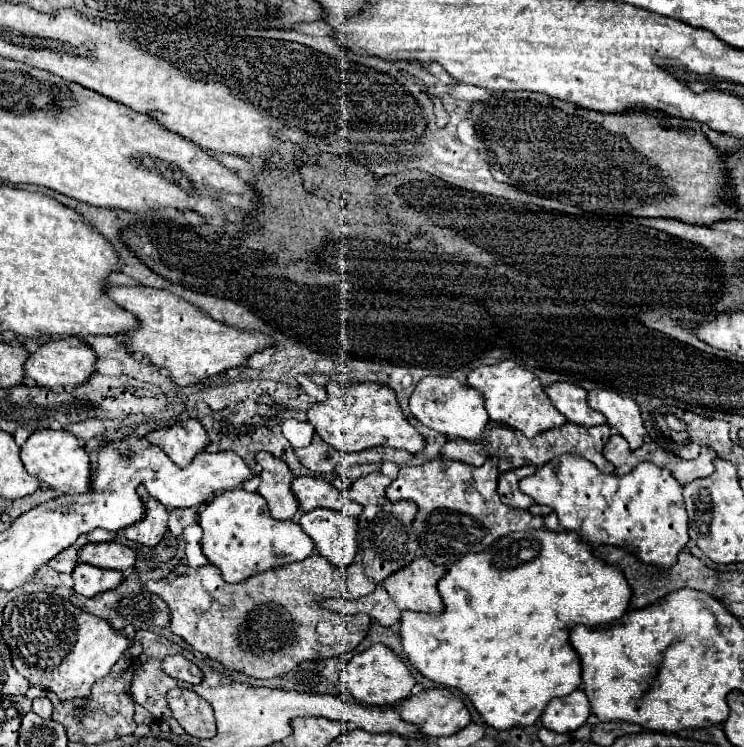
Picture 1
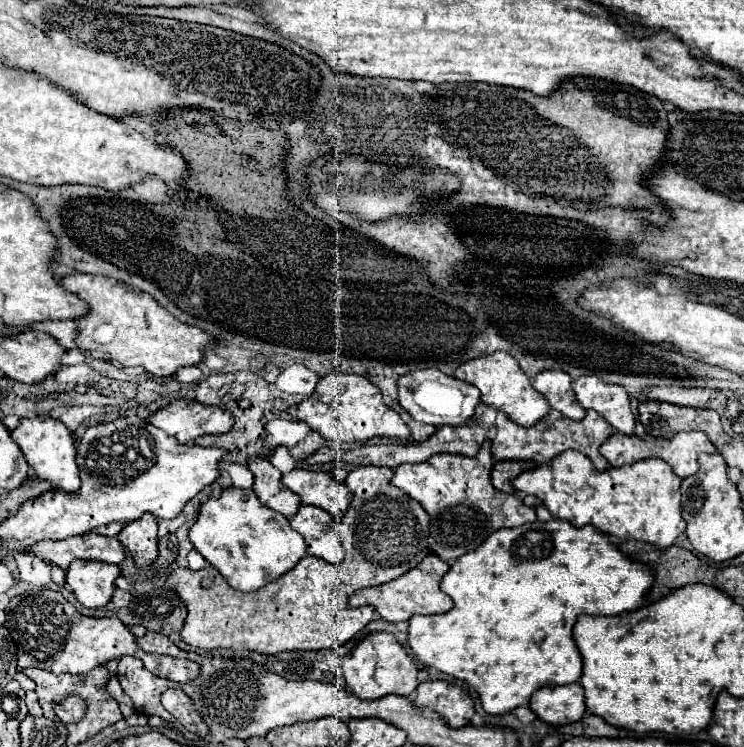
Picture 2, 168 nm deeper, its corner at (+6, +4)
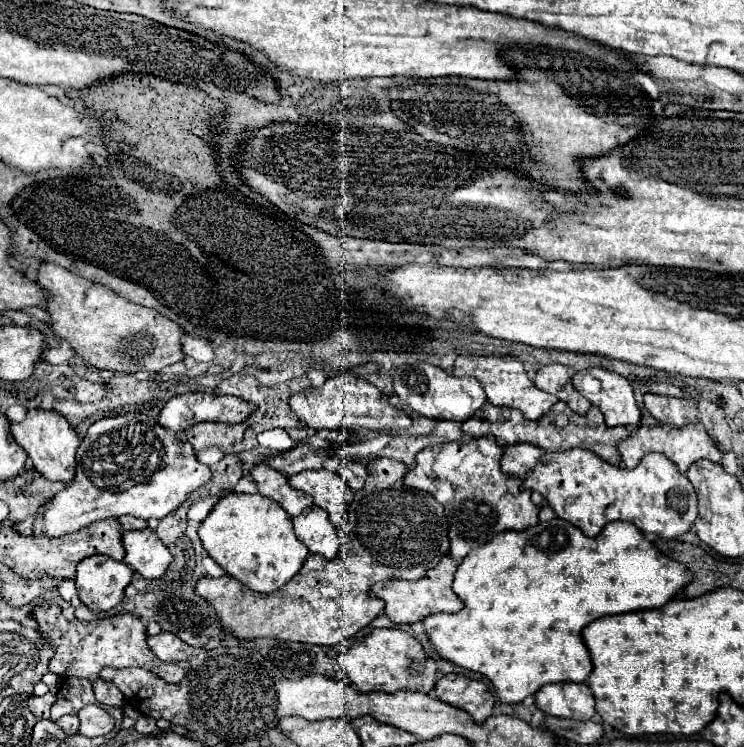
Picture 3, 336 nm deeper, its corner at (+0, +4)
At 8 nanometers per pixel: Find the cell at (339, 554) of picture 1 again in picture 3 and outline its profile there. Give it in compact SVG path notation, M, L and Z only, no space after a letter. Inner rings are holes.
M316 505L304 509L298 517L292 517L294 531L298 539L308 547L314 555L322 555L324 559L334 559L340 549L340 535L336 527L330 523L328 513Z

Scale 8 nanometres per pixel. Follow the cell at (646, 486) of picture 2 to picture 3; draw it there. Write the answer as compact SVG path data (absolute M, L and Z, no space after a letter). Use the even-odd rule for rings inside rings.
M588 449L546 453L522 487L542 493L560 519L570 521L588 537L596 537L612 521L626 521L642 533L676 539L690 531L698 517L692 483L664 453L648 453L634 469L610 465Z

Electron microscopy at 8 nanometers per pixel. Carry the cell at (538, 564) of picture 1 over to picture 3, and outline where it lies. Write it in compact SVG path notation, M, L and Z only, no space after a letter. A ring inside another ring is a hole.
M552 519L550 523L538 523L536 527L528 527L524 531L502 531L498 533L492 541L476 547L468 557L464 557L464 561L460 563L460 567L456 569L454 575L454 583L452 589L454 593L464 601L464 609L448 615L448 613L436 613L424 619L424 631L428 635L428 641L432 643L432 647L436 649L436 653L462 667L462 669L470 669L476 673L482 673L484 677L490 679L490 683L494 685L498 697L502 703L522 703L524 697L534 695L542 685L548 683L558 683L558 681L574 681L574 683L582 683L590 673L592 673L592 661L590 661L590 653L584 647L582 641L582 627L588 625L590 621L602 617L602 615L616 615L616 613L632 613L632 611L640 611L640 609L656 609L662 607L664 603L668 603L674 595L678 595L682 591L682 587L688 583L690 575L686 571L684 565L668 559L656 551L656 547L644 539L644 535L640 531L636 531L636 527L632 527L632 523L608 523L608 527L604 527L600 531L600 535L596 535L594 539L582 535L582 531L578 527L574 527L572 523L564 521L564 519Z

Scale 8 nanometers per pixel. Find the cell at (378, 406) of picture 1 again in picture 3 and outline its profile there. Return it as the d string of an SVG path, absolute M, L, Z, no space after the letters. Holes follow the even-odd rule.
M342 373L338 377L326 379L326 383L318 389L306 389L302 393L296 393L290 397L290 407L302 419L310 429L346 429L357 432L360 428L366 428L378 434L388 430L408 429L412 419L398 408L391 405L372 383Z

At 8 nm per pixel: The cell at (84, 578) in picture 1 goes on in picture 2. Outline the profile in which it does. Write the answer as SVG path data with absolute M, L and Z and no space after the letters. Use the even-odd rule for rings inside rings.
M72 561L66 571L66 583L88 609L104 607L112 599L116 577L120 577L120 567L102 561Z

